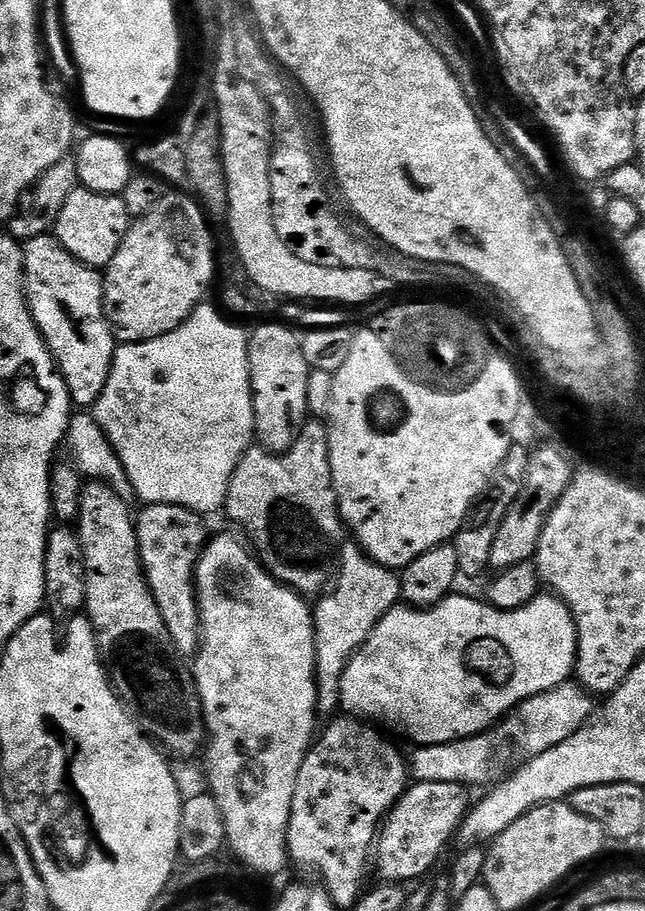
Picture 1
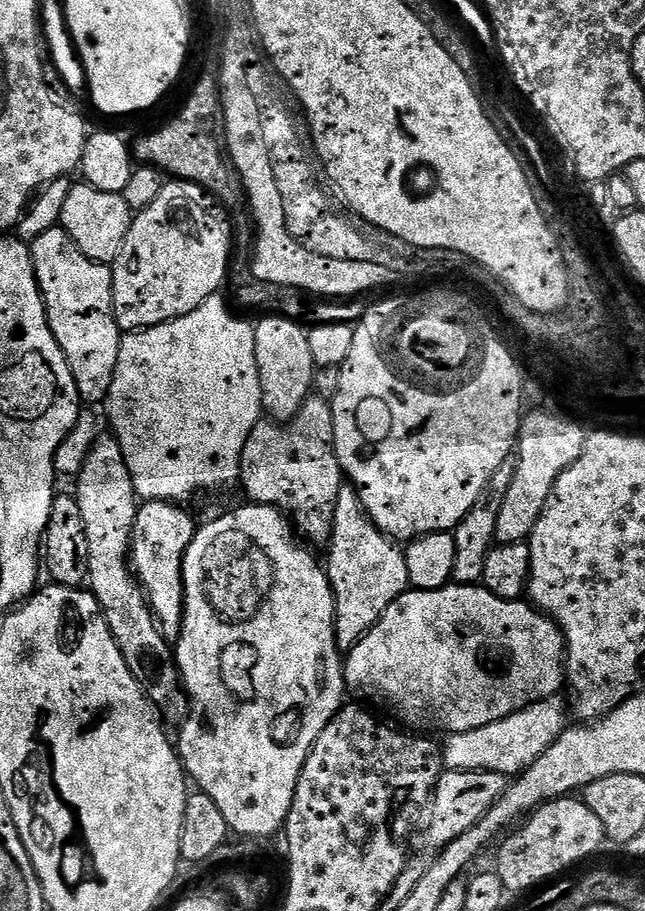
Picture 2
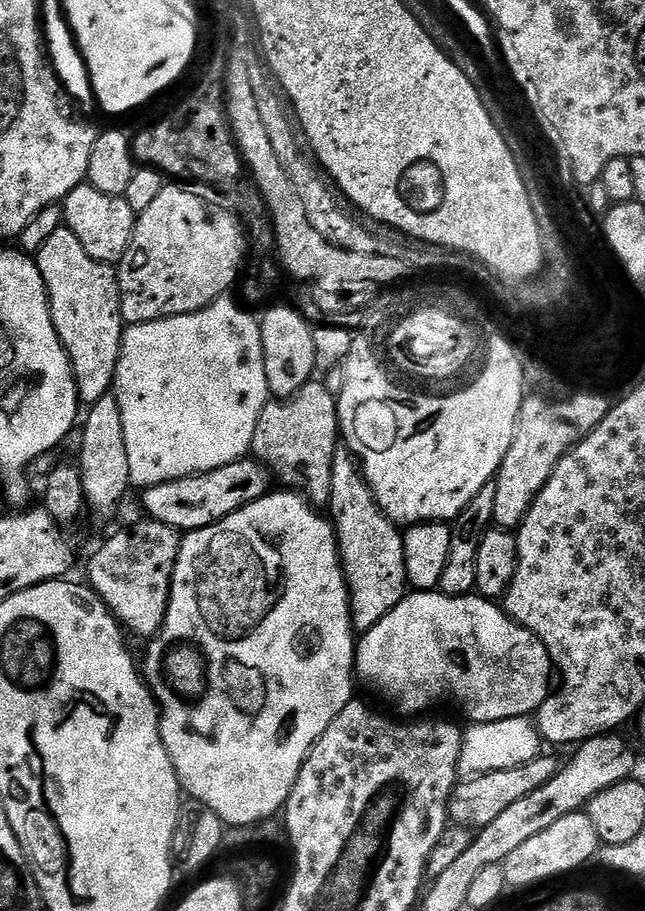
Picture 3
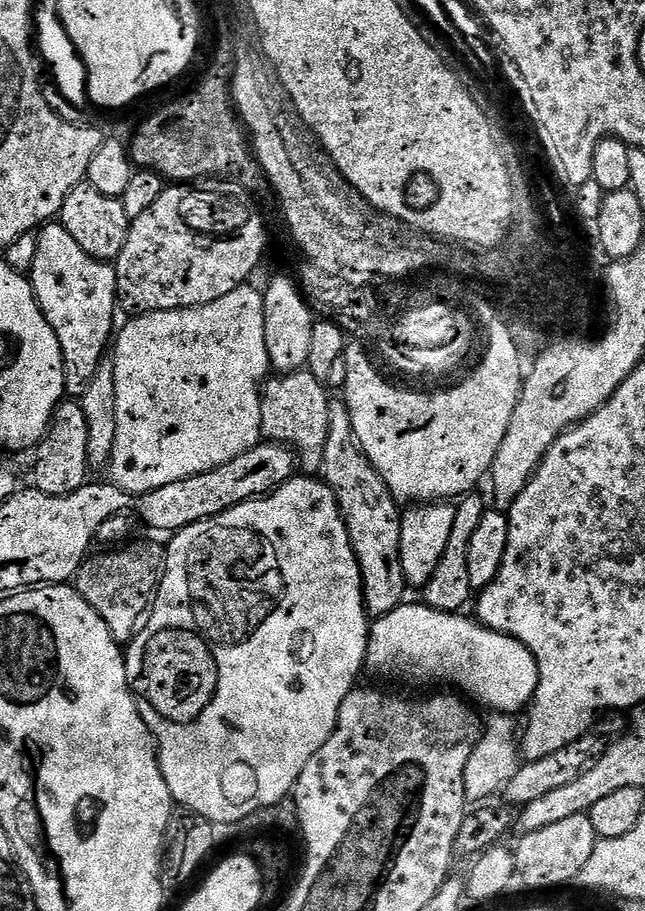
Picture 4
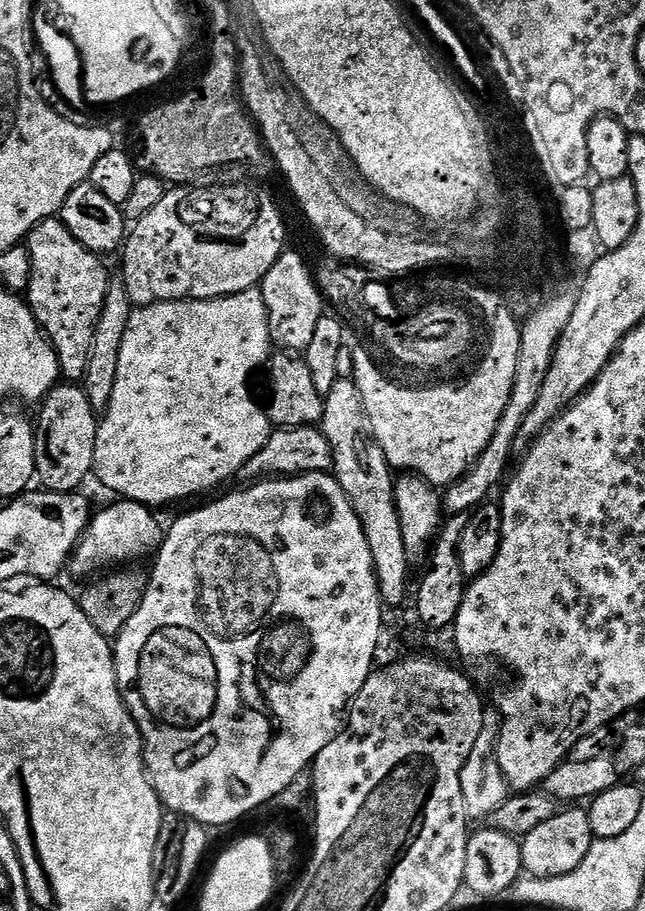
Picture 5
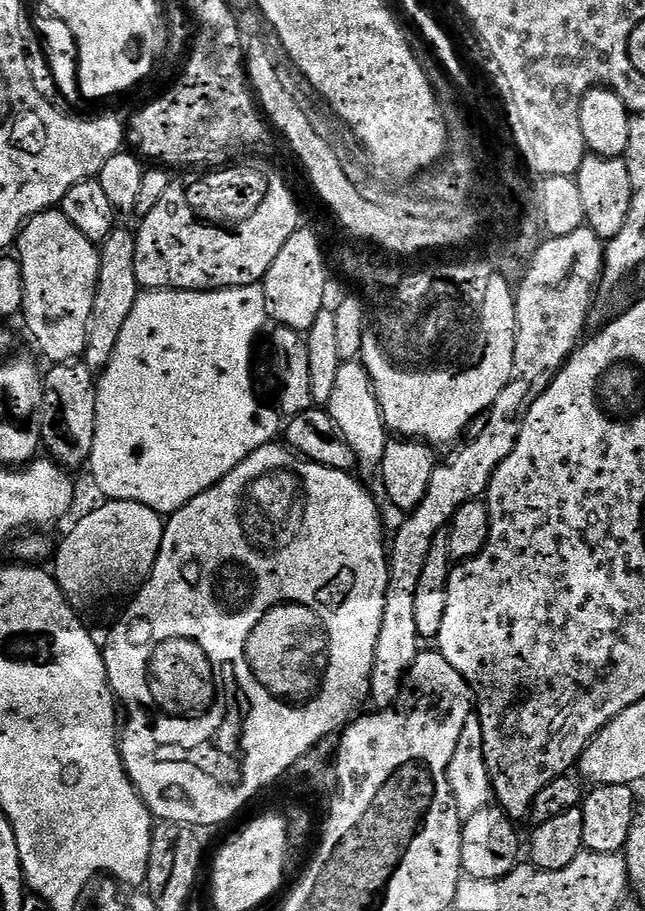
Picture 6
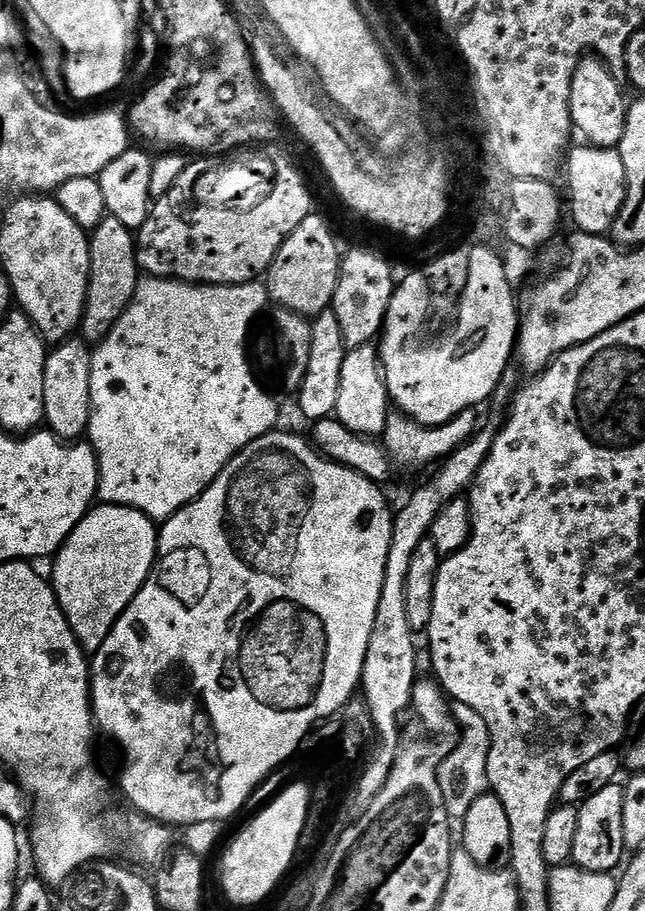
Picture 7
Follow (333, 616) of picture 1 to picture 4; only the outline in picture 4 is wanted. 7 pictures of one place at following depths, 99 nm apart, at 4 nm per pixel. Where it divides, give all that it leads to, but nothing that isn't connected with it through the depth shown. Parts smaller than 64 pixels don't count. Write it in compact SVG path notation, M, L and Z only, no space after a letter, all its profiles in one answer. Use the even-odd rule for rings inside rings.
M343 399L330 403L330 430L326 434L326 450L319 475L336 496L358 566L364 587L364 607L369 617L379 618L390 614L398 605L405 603L406 585L400 561L400 517L401 509L390 494L386 482L374 470L370 458L356 441L354 426Z

